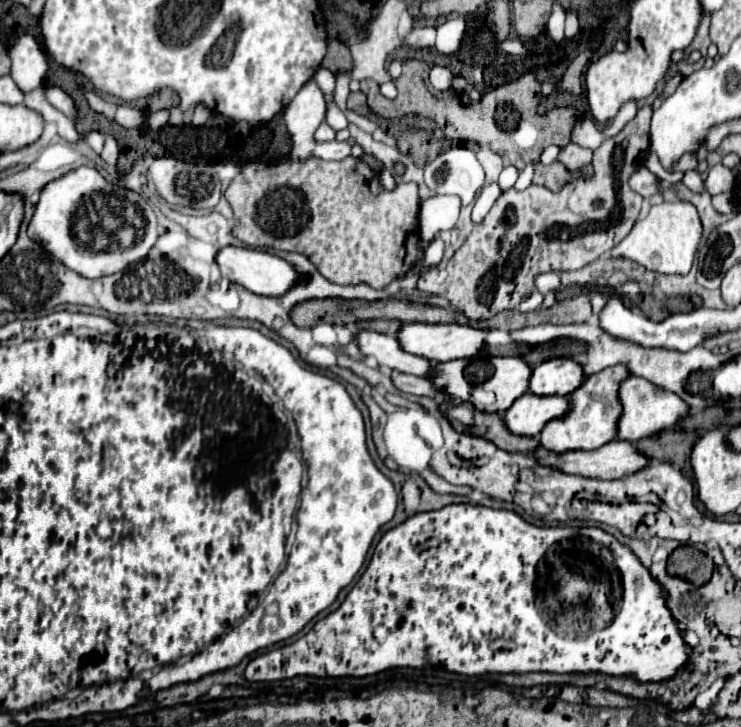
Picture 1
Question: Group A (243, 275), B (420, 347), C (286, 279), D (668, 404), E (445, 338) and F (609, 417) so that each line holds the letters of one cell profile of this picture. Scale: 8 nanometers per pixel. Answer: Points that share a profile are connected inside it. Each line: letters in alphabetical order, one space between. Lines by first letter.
A C
B E
D
F

